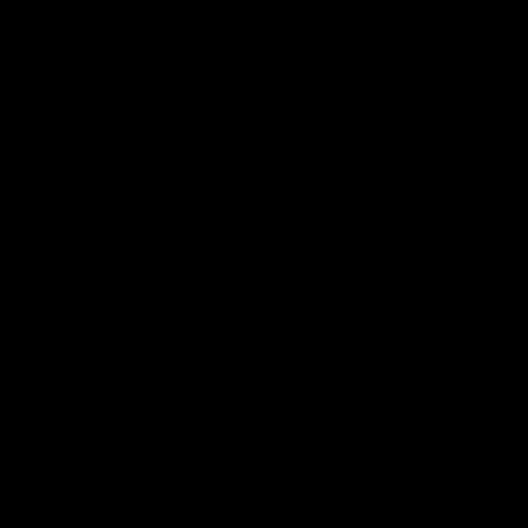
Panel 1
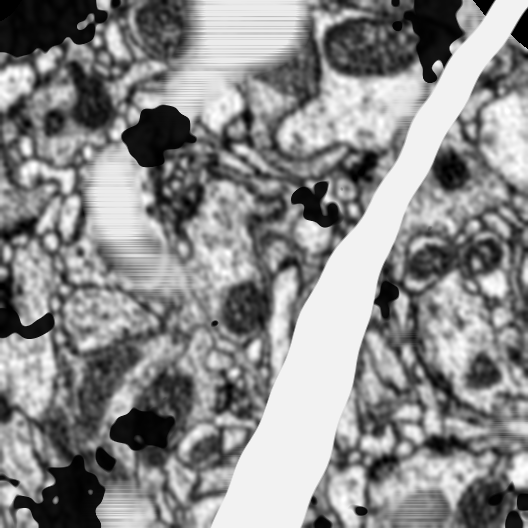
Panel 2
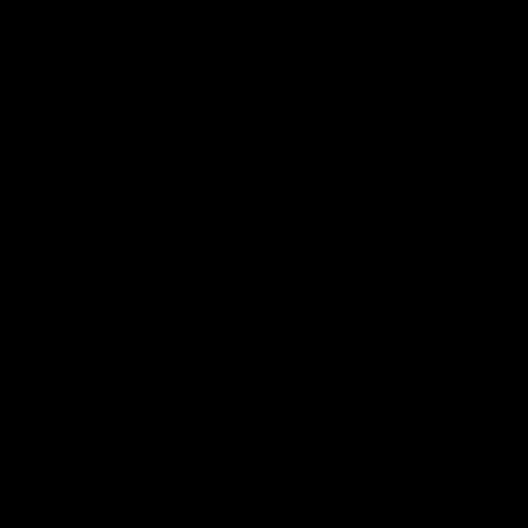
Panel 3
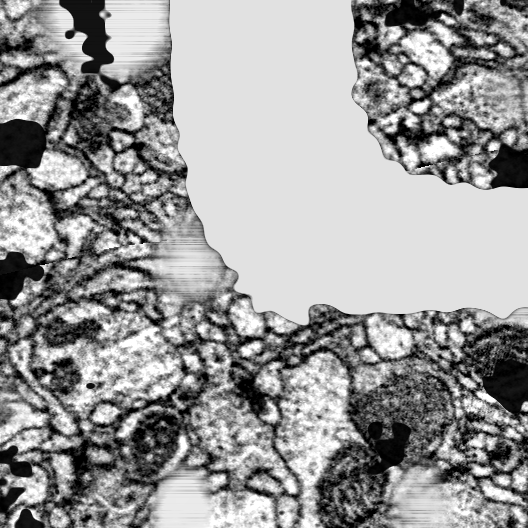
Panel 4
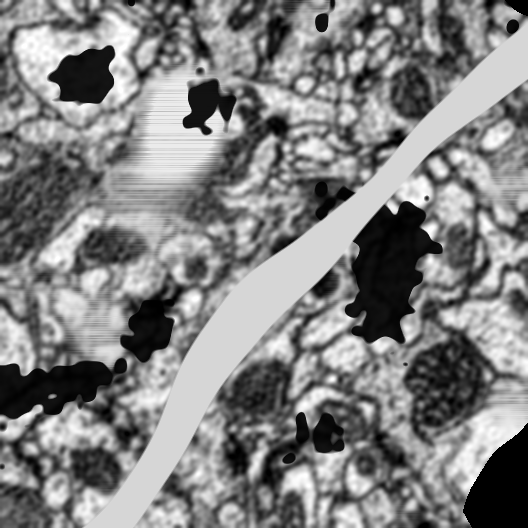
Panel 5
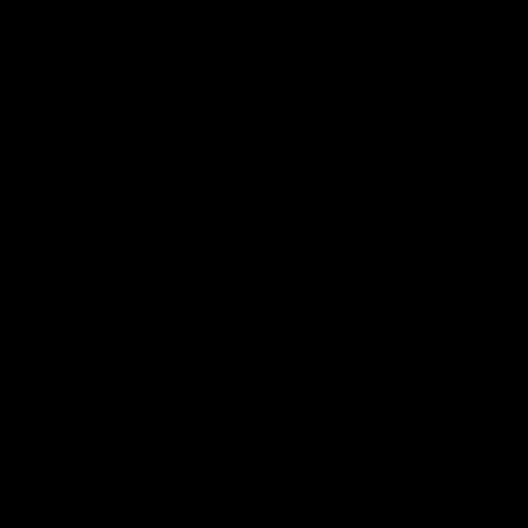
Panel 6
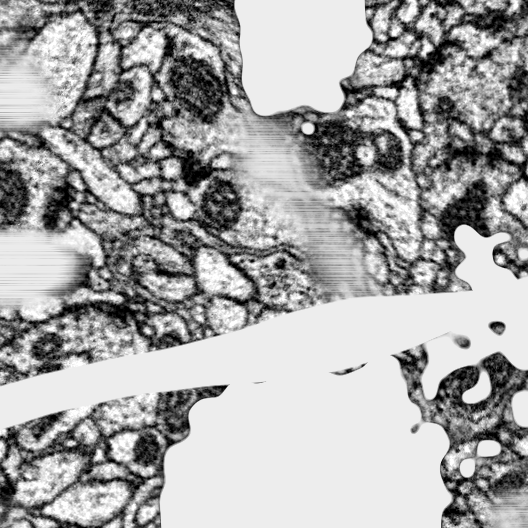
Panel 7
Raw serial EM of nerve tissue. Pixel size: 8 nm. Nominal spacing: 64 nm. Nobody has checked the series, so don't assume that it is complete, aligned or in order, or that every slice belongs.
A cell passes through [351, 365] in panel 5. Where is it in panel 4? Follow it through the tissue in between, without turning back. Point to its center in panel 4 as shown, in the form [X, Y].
[247, 315]

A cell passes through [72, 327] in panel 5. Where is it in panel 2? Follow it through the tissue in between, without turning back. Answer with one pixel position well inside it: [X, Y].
[200, 445]

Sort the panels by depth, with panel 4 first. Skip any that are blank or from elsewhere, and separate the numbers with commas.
4, 2, 7, 5

